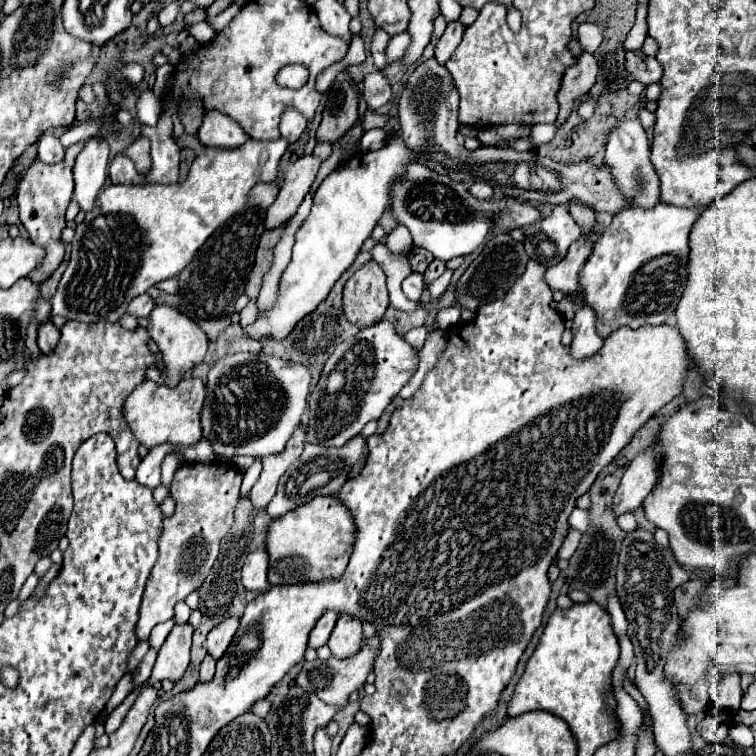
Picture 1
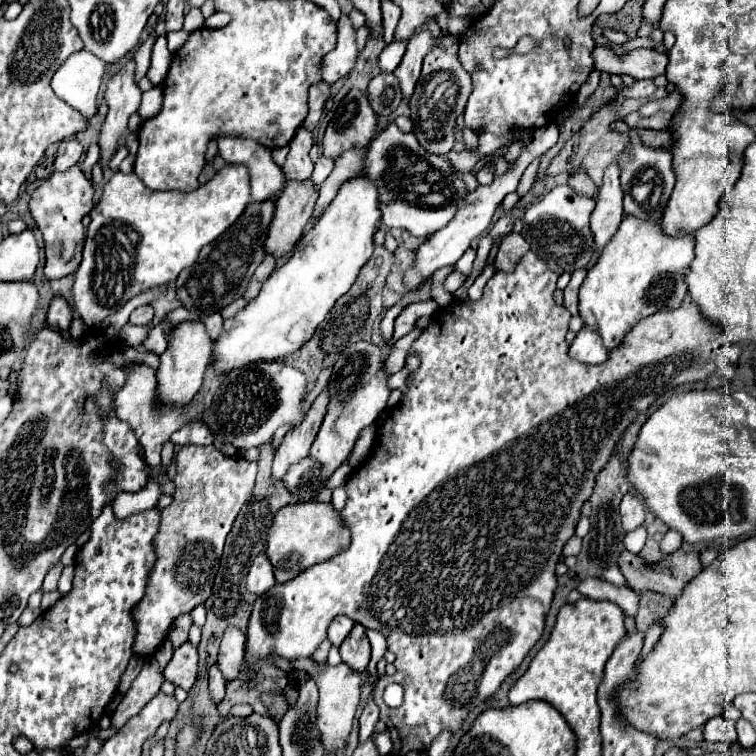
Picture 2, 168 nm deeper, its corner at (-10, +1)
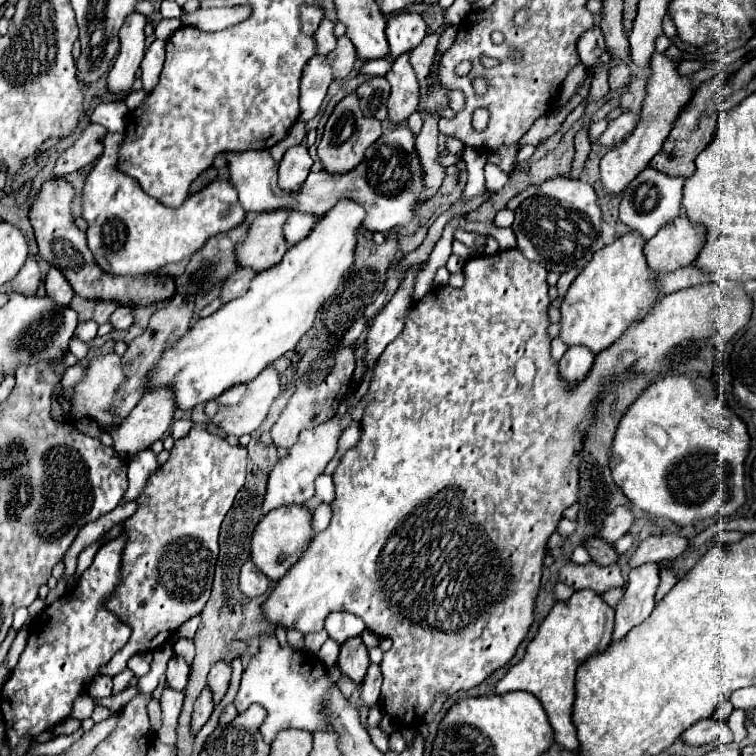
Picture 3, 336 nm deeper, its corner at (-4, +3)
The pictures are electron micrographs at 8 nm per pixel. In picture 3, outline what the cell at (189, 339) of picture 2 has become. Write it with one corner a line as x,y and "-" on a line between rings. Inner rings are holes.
157,389
157,391
149,391
143,395
143,399
135,405
135,409
127,415
127,419
117,425
111,433
113,437
113,451
121,461
133,459
139,451
149,449
157,439
161,439
165,435
165,431
171,425
173,419
173,401
171,401
171,393
169,389

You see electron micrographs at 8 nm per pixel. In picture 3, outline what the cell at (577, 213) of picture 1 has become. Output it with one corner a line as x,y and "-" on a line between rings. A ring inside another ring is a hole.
589,125
583,127
577,135
575,135
575,149
577,149
577,157
573,161
573,169
569,171
569,177
581,177
581,171
583,171
583,165
585,165
585,159
589,155
589,149
591,149
591,143
589,143

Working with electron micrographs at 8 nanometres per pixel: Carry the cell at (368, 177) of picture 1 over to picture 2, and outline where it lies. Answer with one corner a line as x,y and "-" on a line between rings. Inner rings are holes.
367,175
345,181
321,219
301,239
293,255
279,265
261,295
249,301
243,311
225,321
225,335
215,339
213,361
217,373
239,369
253,361
275,361
297,351
311,339
317,325
327,317
335,301
353,285
359,269
373,253
373,235
381,219
379,191

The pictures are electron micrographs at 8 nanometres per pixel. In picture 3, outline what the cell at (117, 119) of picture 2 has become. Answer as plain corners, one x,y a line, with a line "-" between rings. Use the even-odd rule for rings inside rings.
131,13
119,31
121,51
107,75
107,85
109,91
113,93
131,91
131,85
135,81
135,71
139,69
139,63
145,55
145,33
143,33
145,23
147,23
145,15

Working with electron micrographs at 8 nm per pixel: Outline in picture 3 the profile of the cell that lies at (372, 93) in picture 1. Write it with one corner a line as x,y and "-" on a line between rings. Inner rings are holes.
371,77
357,89
359,107
365,117
375,117
379,121
387,119
387,99
389,83
385,77

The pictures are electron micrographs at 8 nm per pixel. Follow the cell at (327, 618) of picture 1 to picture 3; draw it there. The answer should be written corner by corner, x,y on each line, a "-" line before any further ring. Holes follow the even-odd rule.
331,613
325,621
325,629
329,637
333,637
339,643
345,643
349,637
361,635
365,623
353,613

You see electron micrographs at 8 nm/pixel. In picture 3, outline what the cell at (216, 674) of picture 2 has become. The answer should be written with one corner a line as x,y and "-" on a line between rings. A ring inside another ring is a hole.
205,687
203,693
199,695
199,699
195,701
195,709
193,709
193,717
191,717
193,735
197,735
203,729
203,725
207,723
211,713
213,713
213,699
209,697
209,689

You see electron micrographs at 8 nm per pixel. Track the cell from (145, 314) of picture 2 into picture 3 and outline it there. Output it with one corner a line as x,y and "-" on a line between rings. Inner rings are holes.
117,307
115,313
109,317
109,323
113,325
113,329
121,331
121,329
129,329
133,323
133,309
131,307

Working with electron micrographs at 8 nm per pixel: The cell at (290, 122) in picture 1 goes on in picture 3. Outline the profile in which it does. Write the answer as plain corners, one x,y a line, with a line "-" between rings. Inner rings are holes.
297,145
289,149
279,163
279,187
289,193
297,193
301,185
305,183
309,171
311,171
313,159
307,153
305,145

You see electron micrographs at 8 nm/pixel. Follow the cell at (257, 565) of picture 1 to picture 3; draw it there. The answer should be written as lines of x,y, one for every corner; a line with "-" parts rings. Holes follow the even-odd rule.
247,561
243,567
241,567
241,573
239,573
239,589
245,597
253,599
253,597
259,597
267,591
269,587
269,579
253,565
253,561

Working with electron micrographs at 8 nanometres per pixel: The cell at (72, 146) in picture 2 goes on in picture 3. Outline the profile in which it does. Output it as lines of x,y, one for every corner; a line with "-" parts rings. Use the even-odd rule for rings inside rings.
91,123
83,131
83,135
59,155
53,169
55,177
65,177
69,173
75,173
85,165
91,165
95,159
99,159
105,149
103,145
105,135
107,135
107,129
103,125

